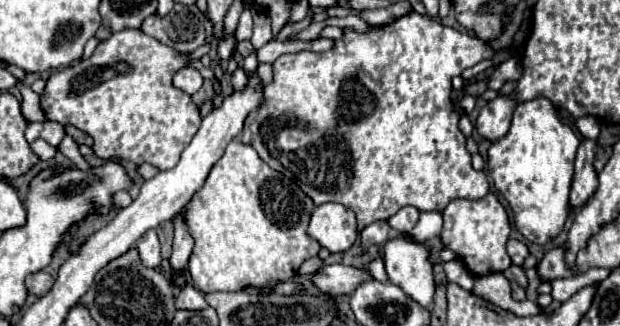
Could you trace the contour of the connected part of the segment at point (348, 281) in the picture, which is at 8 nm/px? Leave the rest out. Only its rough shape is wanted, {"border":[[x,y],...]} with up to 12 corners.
{"border":[[327,265],[311,283],[331,295],[355,291],[371,275],[365,269]]}

